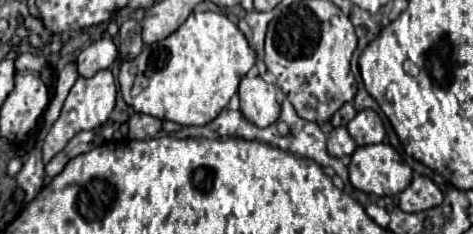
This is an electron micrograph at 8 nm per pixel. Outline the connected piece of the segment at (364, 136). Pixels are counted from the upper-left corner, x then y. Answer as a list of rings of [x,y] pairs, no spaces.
[[[364,109],[360,111],[348,125],[348,133],[354,137],[354,141],[362,147],[362,145],[374,145],[374,143],[382,143],[386,137],[384,125],[378,117],[376,111],[372,109]]]

